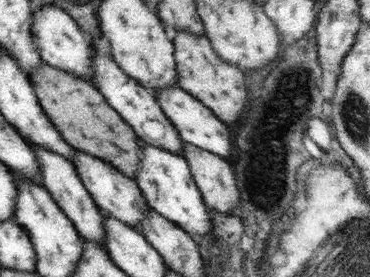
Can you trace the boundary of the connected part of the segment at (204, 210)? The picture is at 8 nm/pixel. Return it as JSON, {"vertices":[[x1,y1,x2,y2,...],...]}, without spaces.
{"vertices":[[140,140,140,162,135,174,135,181,142,191,147,205,152,207,164,218,177,224,182,230,192,236,194,240,204,236,213,238,210,227,210,208,202,201,200,189,194,182,187,160,182,155,149,145]]}

